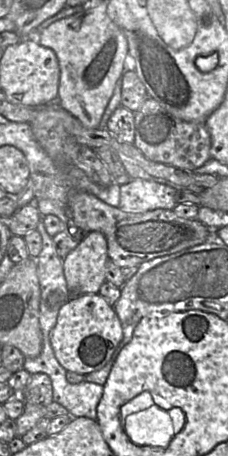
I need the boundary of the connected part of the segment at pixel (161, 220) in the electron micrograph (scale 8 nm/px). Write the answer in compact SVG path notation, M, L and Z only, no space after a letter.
M80 190L70 191L68 208L70 209L70 216L82 229L87 232L99 231L104 234L107 240L109 260L120 268L139 266L143 262L200 245L207 241L210 234L210 229L198 219L179 217L173 210L156 209L143 213L125 212L118 206L110 206L93 194Z

